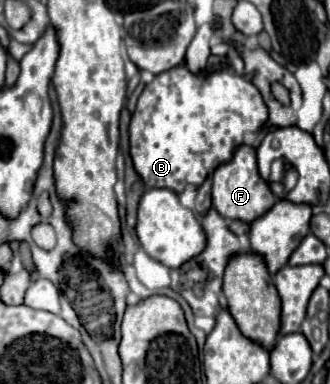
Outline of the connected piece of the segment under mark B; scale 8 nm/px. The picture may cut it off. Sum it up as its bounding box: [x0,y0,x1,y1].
[129,64,269,194]

